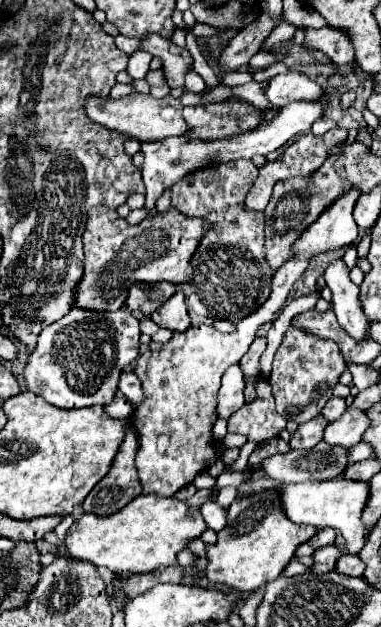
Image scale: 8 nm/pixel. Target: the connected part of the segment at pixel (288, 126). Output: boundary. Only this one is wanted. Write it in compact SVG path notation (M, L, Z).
M333 73L327 77L327 87L321 93L319 101L293 101L289 105L285 105L279 113L277 119L273 119L267 125L261 125L253 131L247 133L239 133L221 141L199 141L199 139L183 139L183 137L169 137L163 141L153 141L153 143L143 143L141 151L145 153L145 163L143 163L143 181L147 187L145 193L145 209L147 209L147 217L153 217L157 213L155 201L161 197L165 187L171 187L173 183L177 183L181 179L181 175L187 175L189 171L195 171L199 167L205 167L207 163L228 163L237 159L253 159L255 155L267 155L271 151L277 151L279 147L283 147L289 139L303 135L303 131L311 131L311 125L321 119L329 107L329 97L333 91L337 91L339 87L343 87L347 83L347 77L341 73Z

